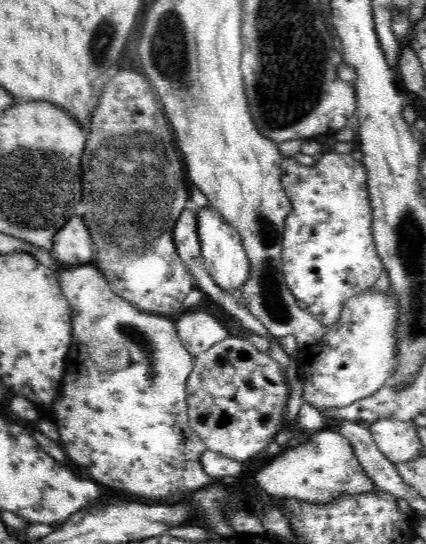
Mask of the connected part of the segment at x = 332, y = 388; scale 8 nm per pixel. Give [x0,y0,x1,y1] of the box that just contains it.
[299,286,401,411]

